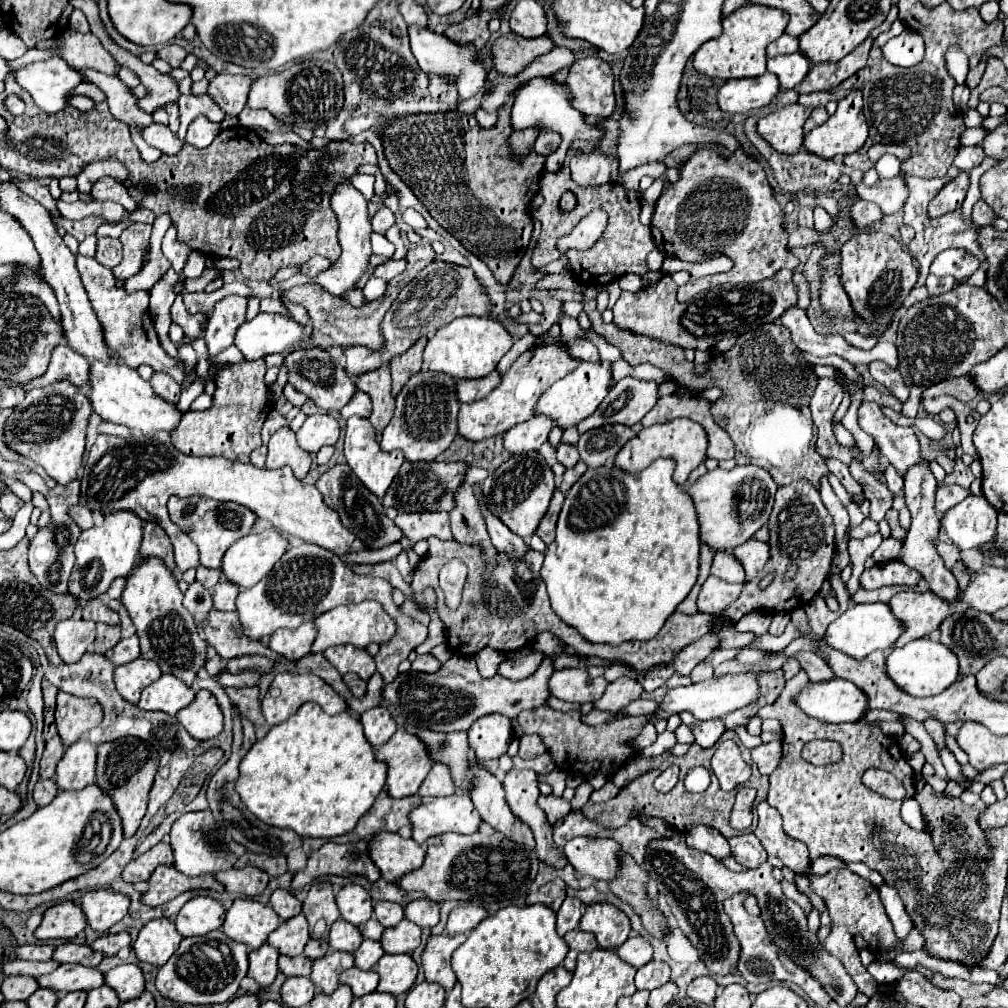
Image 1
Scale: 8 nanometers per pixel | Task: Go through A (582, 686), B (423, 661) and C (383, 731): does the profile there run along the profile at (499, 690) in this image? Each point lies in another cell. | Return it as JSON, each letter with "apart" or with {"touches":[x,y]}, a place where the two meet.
{"A":{"touches":[548,684]},"B":{"touches":[425,671]},"C":{"touches":[390,710]}}

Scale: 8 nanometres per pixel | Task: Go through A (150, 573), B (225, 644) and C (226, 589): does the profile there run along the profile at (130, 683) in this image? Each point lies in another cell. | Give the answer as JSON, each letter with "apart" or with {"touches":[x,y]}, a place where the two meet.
{"A":{"touches":[154,661]},"B":"apart","C":"apart"}

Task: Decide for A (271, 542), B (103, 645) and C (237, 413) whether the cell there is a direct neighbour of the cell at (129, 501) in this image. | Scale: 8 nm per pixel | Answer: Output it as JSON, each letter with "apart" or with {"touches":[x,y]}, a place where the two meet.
{"A":{"touches":[280,531]},"B":"apart","C":{"touches":[202,455]}}

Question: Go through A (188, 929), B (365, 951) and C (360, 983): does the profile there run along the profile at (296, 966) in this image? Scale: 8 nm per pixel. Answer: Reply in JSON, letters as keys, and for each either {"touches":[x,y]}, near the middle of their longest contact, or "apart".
{"A":"apart","B":"apart","C":"apart"}

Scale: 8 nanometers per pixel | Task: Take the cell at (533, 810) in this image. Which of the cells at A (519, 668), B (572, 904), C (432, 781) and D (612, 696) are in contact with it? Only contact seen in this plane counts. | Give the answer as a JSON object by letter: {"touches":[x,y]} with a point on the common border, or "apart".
{"A":"apart","B":"apart","C":"apart","D":"apart"}

